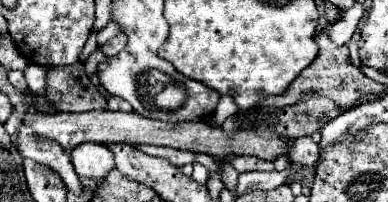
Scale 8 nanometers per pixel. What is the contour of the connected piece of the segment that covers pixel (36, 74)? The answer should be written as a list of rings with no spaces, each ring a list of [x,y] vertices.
[[[30,63],[28,69],[24,71],[24,75],[26,75],[26,81],[28,81],[28,89],[32,93],[40,93],[40,91],[44,91],[48,87],[46,85],[46,71],[44,71],[44,67],[36,67],[34,63]]]

